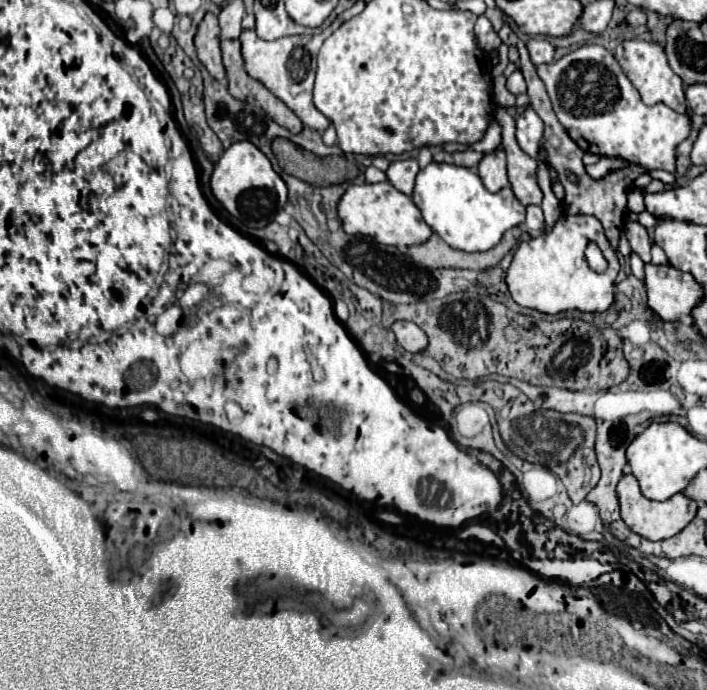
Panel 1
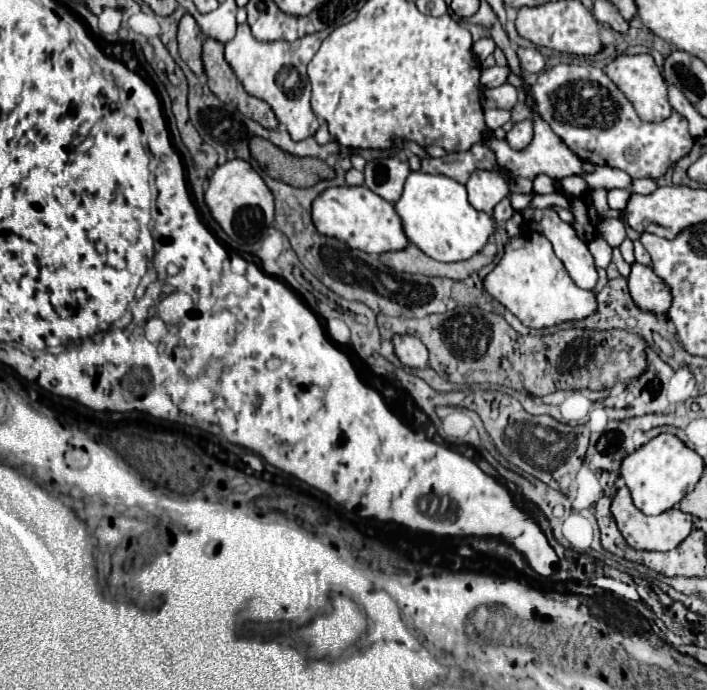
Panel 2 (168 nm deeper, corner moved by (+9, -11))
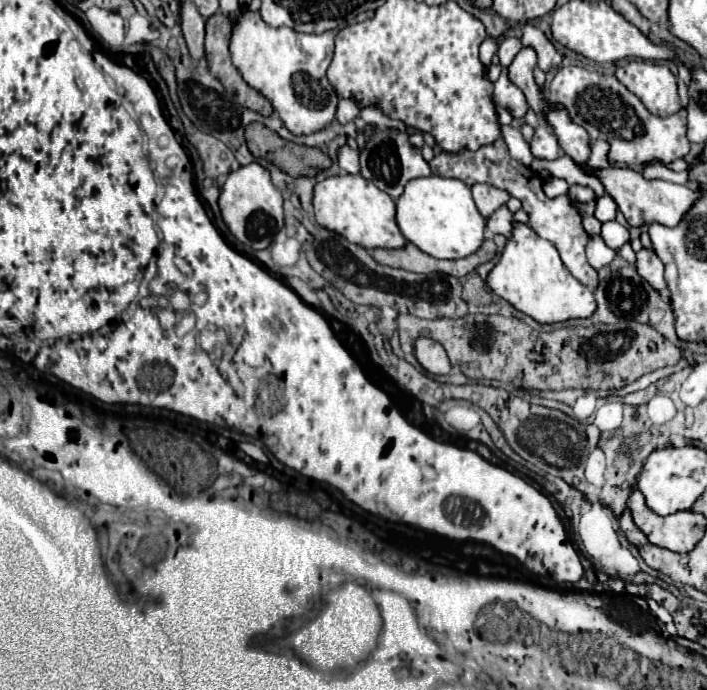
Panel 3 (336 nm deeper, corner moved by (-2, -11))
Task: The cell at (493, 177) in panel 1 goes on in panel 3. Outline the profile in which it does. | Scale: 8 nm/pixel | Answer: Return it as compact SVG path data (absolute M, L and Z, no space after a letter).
M473 185L471 191L473 191L475 205L483 217L489 217L493 211L497 211L501 205L509 201L507 191L501 191L491 185Z

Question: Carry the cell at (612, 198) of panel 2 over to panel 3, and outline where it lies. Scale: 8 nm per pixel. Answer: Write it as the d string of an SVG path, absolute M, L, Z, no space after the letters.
M609 195L599 197L599 199L597 199L597 209L595 209L597 221L601 221L601 223L613 221L615 215L617 215L617 205L615 205L615 201L613 201Z

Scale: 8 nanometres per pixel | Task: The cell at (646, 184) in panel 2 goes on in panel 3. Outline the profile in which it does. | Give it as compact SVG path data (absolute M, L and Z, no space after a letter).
M651 163L643 169L643 177L645 179L663 179L663 181L671 181L671 183L679 183L679 185L687 185L687 171L671 171L669 167L661 165L661 163Z

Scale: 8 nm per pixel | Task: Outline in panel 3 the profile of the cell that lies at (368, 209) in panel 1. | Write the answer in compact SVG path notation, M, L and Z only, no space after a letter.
M359 173L335 175L315 183L313 209L321 227L335 231L349 243L361 245L365 249L399 249L405 245L405 237L395 223L395 201L385 191L379 191L371 181L363 179Z

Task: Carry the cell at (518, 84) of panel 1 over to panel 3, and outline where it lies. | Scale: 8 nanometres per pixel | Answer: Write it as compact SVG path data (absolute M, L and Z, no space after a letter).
M505 67L501 69L501 77L499 77L499 81L495 83L493 103L505 107L515 119L521 119L521 117L527 113L527 109L529 109L523 91L509 81L509 75L507 75L507 69L505 69Z

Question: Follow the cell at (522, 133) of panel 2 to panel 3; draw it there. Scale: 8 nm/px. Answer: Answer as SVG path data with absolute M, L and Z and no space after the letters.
M541 125L535 129L533 141L531 141L531 153L533 153L533 157L547 159L547 161L553 161L561 155L559 143L547 125Z

